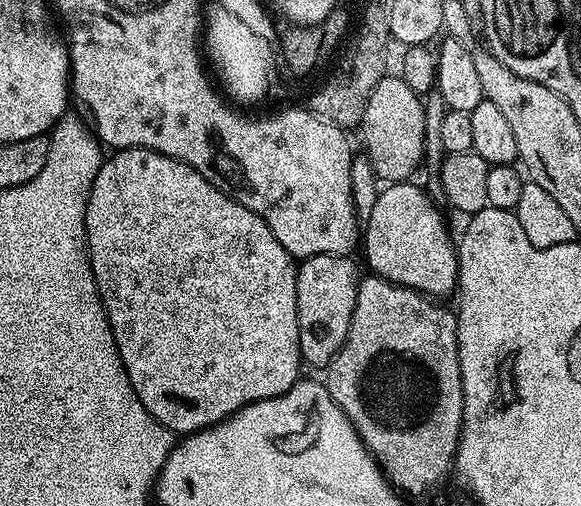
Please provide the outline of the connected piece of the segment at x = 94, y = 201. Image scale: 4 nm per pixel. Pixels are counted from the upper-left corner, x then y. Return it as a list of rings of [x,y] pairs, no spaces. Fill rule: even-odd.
[[[125,147],[113,155],[116,155],[113,159],[112,156],[105,158],[100,172],[92,182],[84,214],[84,237],[88,244],[88,260],[94,273],[96,292],[104,302],[104,312],[110,321],[110,329],[114,333],[126,377],[130,377],[130,385],[134,385],[138,401],[142,401],[144,408],[159,423],[166,425],[166,429],[185,436],[191,435],[193,431],[200,431],[203,427],[221,423],[247,403],[273,399],[286,393],[286,389],[293,387],[302,375],[296,300],[297,264],[288,251],[278,245],[278,237],[270,233],[270,225],[266,225],[266,221],[262,221],[258,213],[246,209],[225,191],[219,191],[210,181],[206,181],[206,177],[202,177],[202,173],[182,161],[145,147]]]

